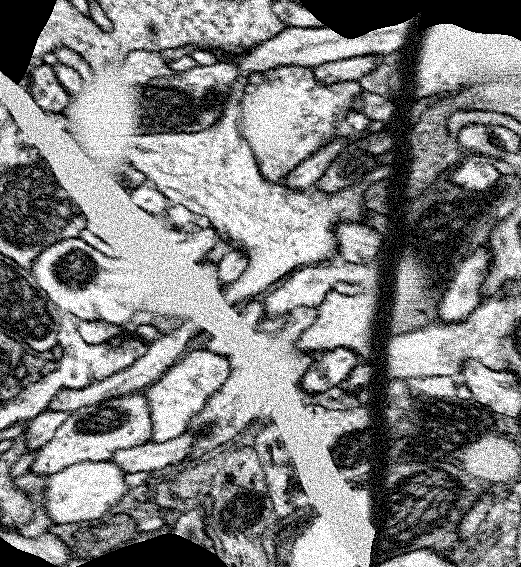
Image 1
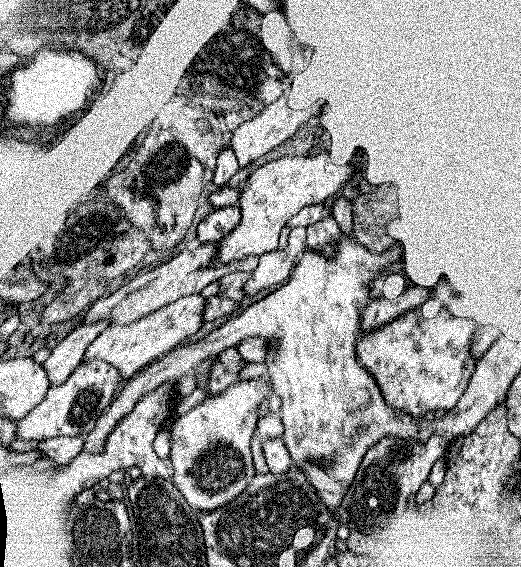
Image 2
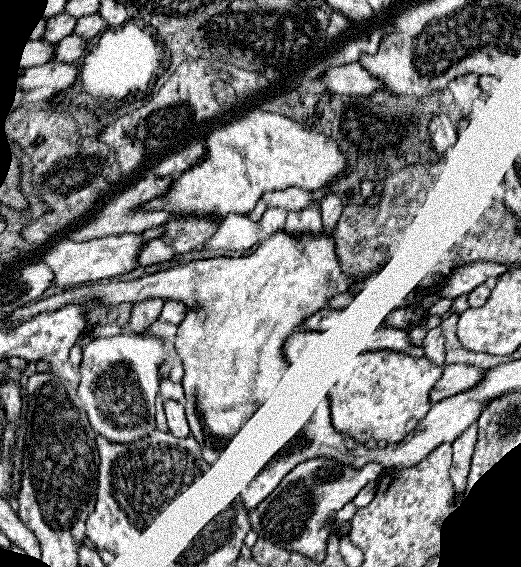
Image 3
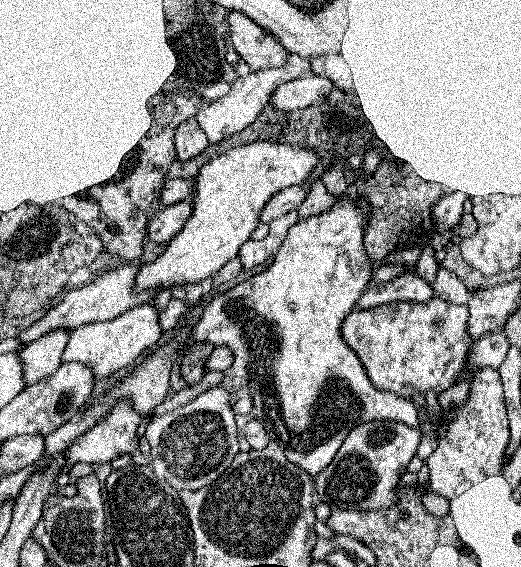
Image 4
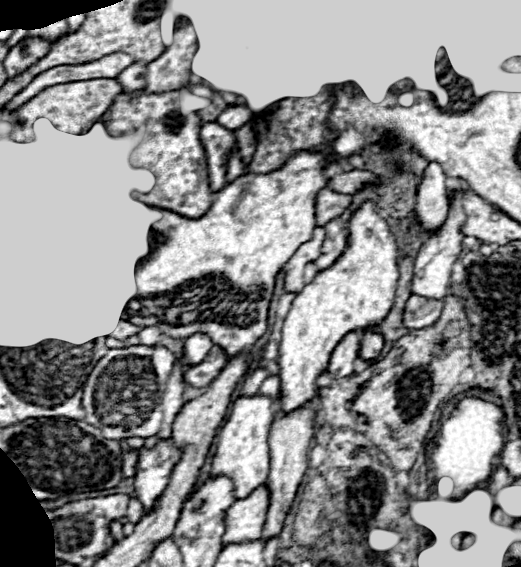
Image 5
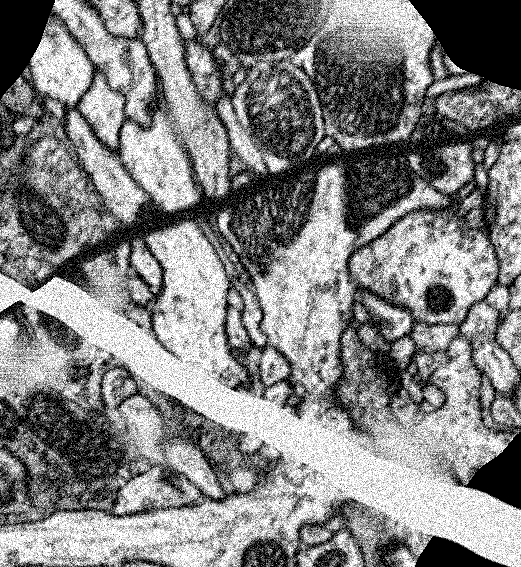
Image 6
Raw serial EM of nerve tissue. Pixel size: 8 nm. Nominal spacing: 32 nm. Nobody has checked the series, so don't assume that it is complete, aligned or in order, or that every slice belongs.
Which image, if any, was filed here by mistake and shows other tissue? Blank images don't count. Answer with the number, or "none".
none

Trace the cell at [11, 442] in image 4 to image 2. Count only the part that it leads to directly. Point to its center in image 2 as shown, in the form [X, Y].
[56, 452]

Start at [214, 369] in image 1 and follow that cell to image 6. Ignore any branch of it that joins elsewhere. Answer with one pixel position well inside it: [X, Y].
[154, 156]

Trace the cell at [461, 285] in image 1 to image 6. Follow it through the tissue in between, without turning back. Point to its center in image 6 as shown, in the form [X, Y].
[186, 458]

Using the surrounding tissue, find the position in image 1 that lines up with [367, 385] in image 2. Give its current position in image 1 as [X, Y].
[250, 156]

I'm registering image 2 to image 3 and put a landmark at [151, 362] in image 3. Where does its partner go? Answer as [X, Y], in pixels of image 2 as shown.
[240, 410]

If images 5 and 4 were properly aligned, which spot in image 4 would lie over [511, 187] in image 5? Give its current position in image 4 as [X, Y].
[283, 16]

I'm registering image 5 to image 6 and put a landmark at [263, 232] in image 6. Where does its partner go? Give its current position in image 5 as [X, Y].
[239, 294]

